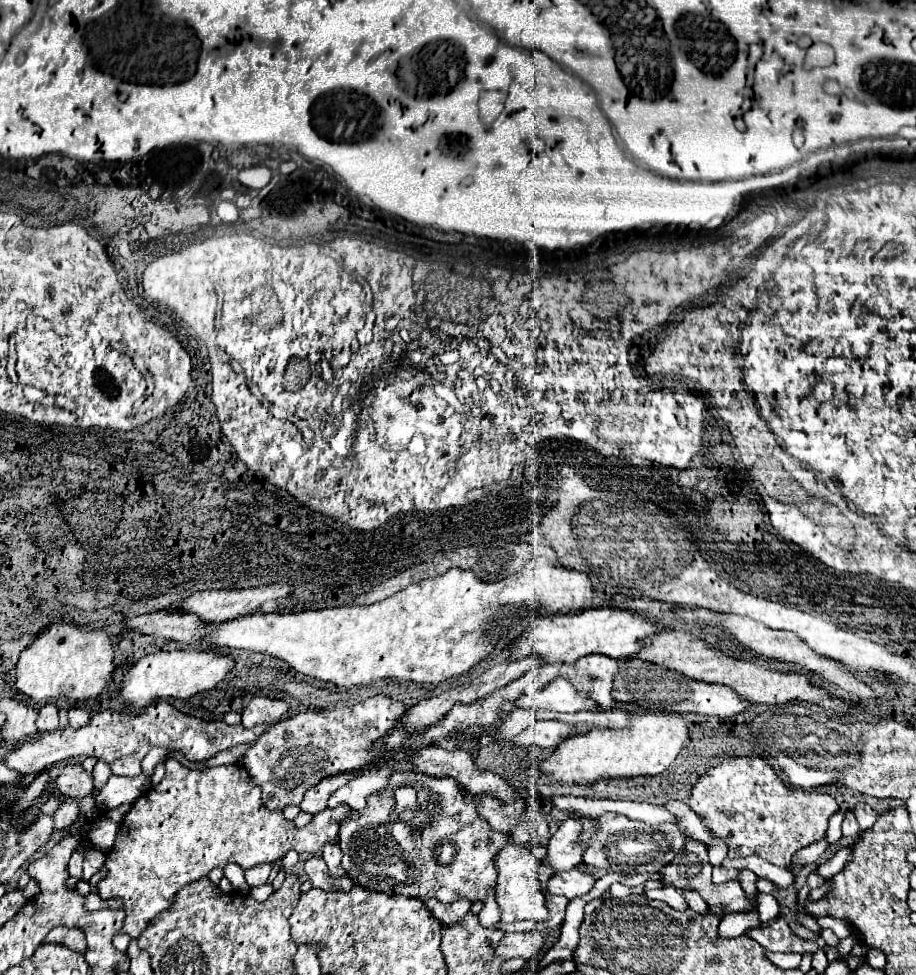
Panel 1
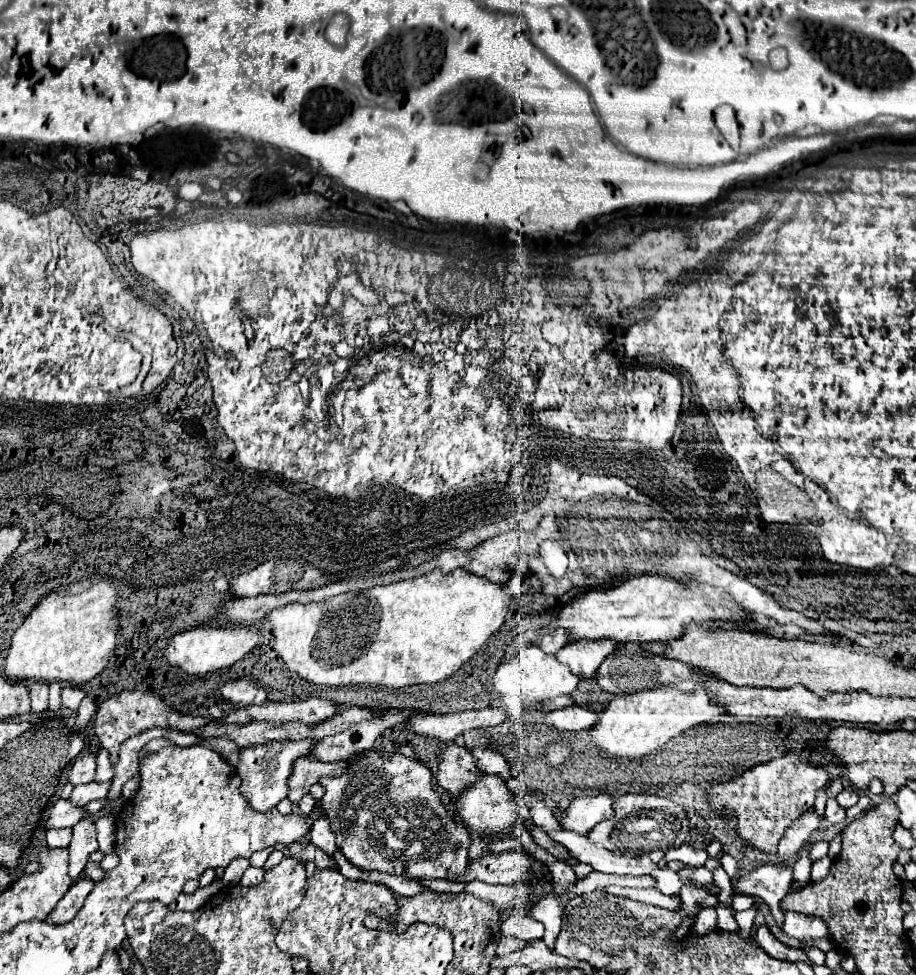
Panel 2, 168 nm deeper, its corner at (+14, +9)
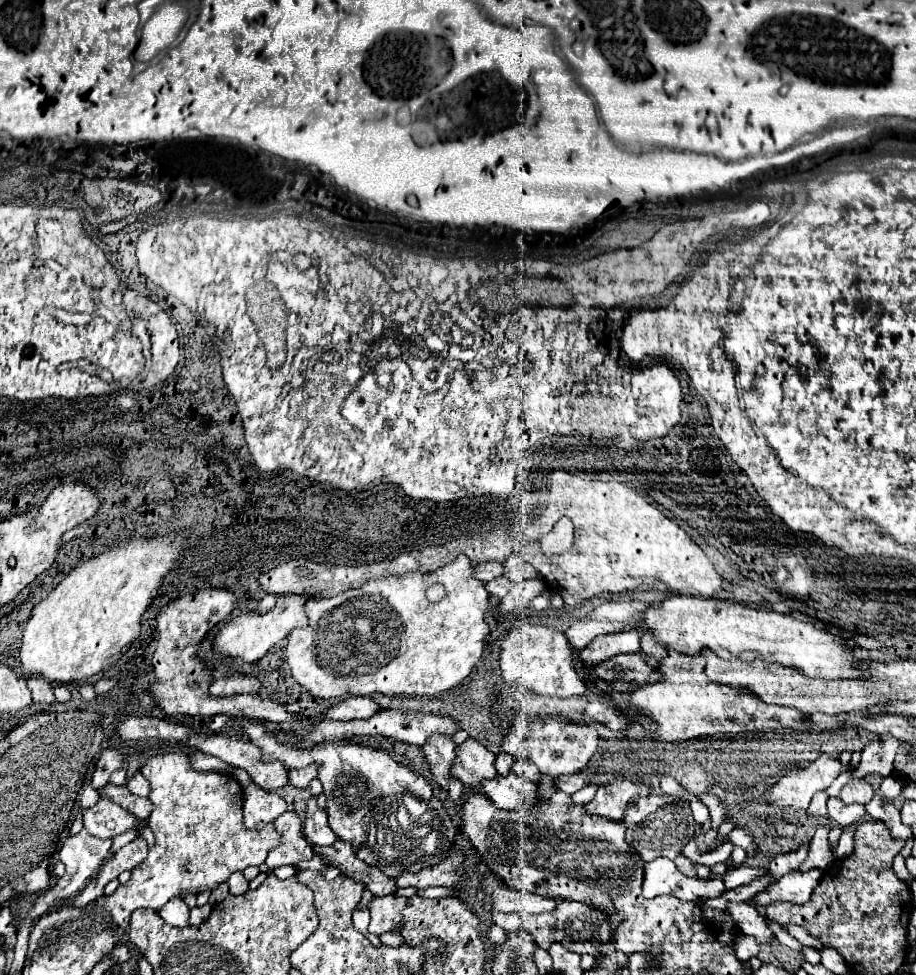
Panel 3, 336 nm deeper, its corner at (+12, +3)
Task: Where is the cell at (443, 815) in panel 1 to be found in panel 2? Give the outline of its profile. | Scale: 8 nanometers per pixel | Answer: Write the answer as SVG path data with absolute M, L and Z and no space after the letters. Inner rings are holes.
M373 749L355 753L347 759L347 769L339 777L321 777L325 795L319 801L331 821L331 831L337 833L337 847L359 869L375 869L389 875L403 875L411 879L449 879L463 875L469 865L469 833L465 827L457 827L455 819L443 807L429 767L417 759L409 759L401 753L391 757L379 755Z

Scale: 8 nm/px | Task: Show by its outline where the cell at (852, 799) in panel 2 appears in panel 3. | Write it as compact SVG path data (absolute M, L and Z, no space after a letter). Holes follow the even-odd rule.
M851 781L841 789L841 801L851 805L851 803L859 803L865 805L871 797L873 797L873 787L867 781Z

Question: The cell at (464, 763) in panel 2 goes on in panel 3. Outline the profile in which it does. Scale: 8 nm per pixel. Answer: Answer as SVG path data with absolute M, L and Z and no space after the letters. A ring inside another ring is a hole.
M437 735L435 739L429 739L423 745L423 753L429 761L429 767L433 771L433 777L437 781L437 785L447 791L449 777L451 777L451 765L457 757L453 739L445 739L445 735Z

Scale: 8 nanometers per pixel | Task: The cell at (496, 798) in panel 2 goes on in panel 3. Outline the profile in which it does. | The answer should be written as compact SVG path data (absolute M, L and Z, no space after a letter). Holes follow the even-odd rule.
M467 739L461 747L457 747L457 759L451 775L459 779L467 791L483 793L483 781L497 777L495 755L481 743Z

